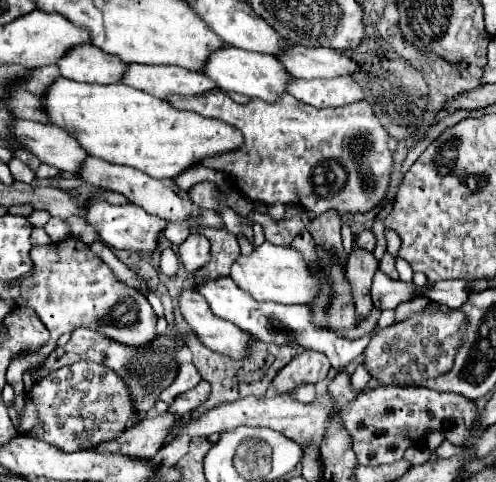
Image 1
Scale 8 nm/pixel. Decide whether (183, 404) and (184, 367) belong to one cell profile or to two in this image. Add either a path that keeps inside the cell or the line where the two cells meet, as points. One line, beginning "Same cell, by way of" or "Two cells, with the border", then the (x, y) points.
Two cells, with the border (169, 405), (171, 405), (171, 402), (177, 396), (179, 396), (179, 394), (187, 392), (187, 390), (190, 390), (192, 387), (195, 387), (202, 379)

